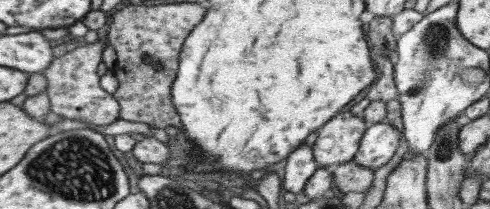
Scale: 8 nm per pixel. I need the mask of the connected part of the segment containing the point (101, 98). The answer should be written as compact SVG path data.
M103 39L96 40L51 60L41 73L46 79L44 92L49 98L49 112L62 119L75 119L91 125L109 125L118 119L119 107L115 98L99 86L99 76L95 74L101 52L107 45Z

